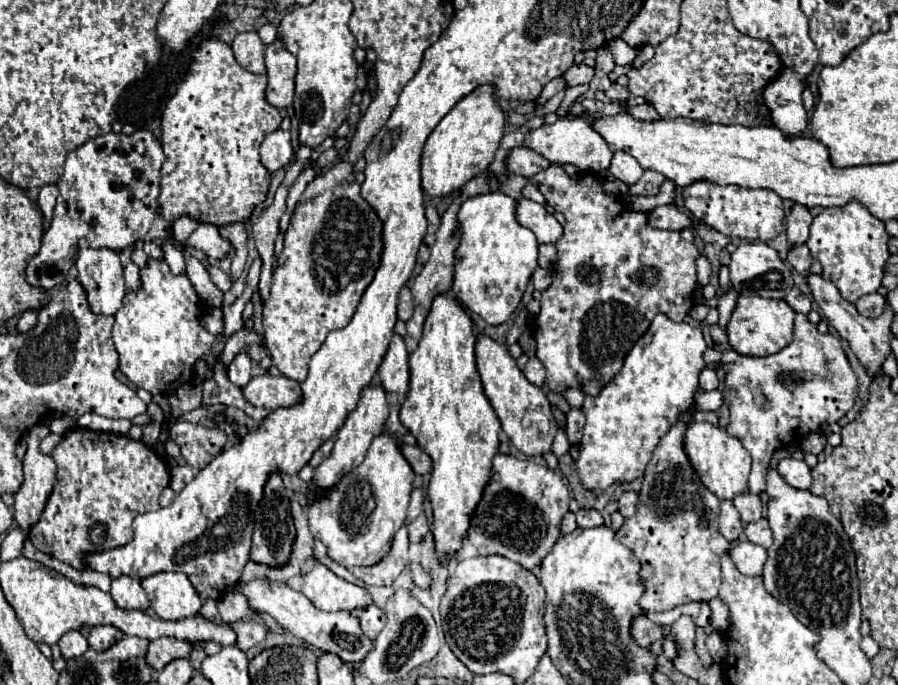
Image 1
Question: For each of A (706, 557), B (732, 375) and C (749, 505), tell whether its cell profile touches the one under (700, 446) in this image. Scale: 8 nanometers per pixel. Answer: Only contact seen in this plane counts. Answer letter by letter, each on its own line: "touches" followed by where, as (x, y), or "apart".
A: touches (695, 469)
B: touches (747, 451)
C: touches (739, 494)

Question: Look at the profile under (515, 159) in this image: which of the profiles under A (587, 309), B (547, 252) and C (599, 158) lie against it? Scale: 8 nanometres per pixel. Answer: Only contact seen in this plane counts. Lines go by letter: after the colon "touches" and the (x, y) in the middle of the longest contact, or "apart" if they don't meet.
A: touches (539, 170)
B: apart
C: touches (537, 153)

